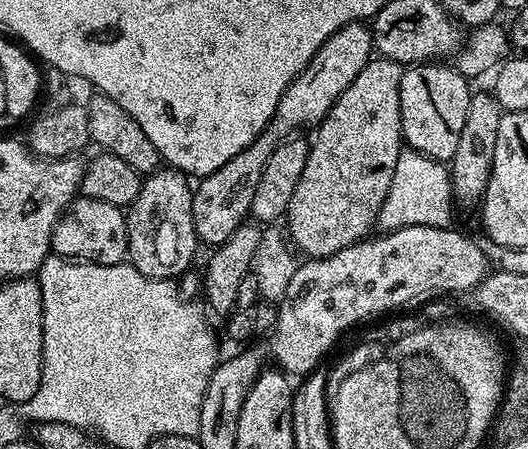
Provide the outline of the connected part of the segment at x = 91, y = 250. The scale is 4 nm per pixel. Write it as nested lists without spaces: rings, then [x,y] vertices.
[[[76,196],[55,223],[52,252],[78,263],[119,265],[129,252],[129,236],[122,206],[103,203],[103,199]]]

